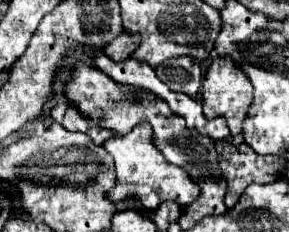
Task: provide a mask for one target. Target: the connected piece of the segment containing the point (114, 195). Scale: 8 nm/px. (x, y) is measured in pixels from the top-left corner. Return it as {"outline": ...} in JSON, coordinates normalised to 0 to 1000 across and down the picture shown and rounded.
{"outline":[[[509,526],[474,534],[433,586],[377,595],[356,621],[356,638],[391,672],[398,741],[405,741],[405,793],[370,828],[370,862],[412,871],[412,862],[453,853],[474,871],[467,888],[481,888],[495,905],[543,905],[543,888],[571,862],[612,871],[619,888],[647,888],[682,853],[689,802],[647,759],[640,733],[571,698],[564,664],[529,621],[529,560]]]}

